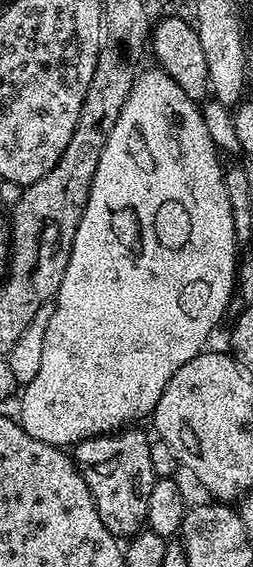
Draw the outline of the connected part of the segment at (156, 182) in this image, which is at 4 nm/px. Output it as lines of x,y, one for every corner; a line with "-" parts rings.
158,66
140,71
135,77
129,98
117,118
117,126
113,126
113,134
109,134
109,142
105,142
105,150
101,150
101,162
97,162
95,177
89,190
89,198
85,206
85,214
81,214
81,226
77,226
77,238
73,238
73,246
69,254
69,266
65,270
65,278
61,278
59,294
54,301
53,318
49,318
49,326
45,329
45,342
41,346
41,367
37,375
22,385
19,400
19,424
33,438
41,442
74,446
94,436
110,436
111,433
126,429
134,420
143,420
154,413
157,402
169,386
173,374
185,366
200,352
208,347
207,339
211,331
219,324
219,319
227,312
231,304
232,294
237,288
237,249
234,240
233,215
229,208
229,197
226,193
224,165
219,165
219,156
215,153
215,140
207,129
207,120
199,113
200,105
169,78
169,74

